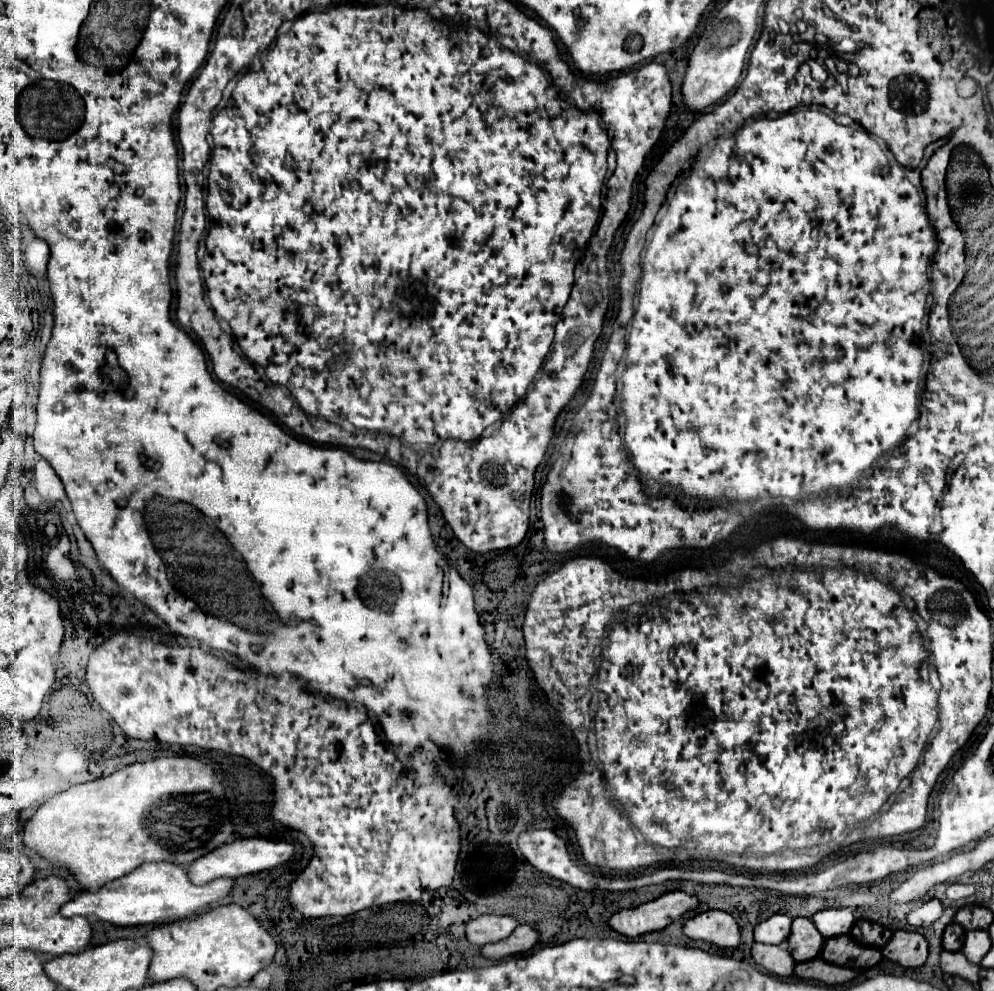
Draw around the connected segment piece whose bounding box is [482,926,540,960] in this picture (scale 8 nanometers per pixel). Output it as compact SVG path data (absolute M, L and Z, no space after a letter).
M518 926L512 936L508 936L506 940L502 942L496 942L496 944L488 944L482 948L482 954L486 958L506 958L506 956L512 956L512 954L522 954L522 952L528 952L534 948L534 944L538 942L540 934L532 928L532 926Z

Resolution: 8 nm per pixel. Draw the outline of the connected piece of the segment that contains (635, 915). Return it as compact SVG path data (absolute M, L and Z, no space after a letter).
M668 892L638 908L622 910L622 912L614 914L610 918L612 920L610 926L620 934L636 938L646 932L662 930L668 924L672 924L672 920L682 918L684 914L688 914L696 908L698 908L696 896L690 896L686 892Z

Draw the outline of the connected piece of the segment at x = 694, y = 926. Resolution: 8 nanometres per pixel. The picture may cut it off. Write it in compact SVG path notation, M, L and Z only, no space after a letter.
M708 910L690 918L684 926L684 934L694 940L706 940L722 948L736 948L740 944L738 922L720 910Z

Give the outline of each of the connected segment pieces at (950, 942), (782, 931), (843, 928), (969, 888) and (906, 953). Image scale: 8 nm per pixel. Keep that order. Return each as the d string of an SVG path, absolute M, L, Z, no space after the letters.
M952 922L946 930L944 930L944 950L962 950L964 946L964 928L956 922Z
M776 914L756 926L754 938L756 942L762 944L784 944L788 940L790 930L792 930L792 918L784 914Z
M838 908L838 910L820 910L812 916L816 928L824 938L848 934L854 924L854 914L850 908Z
M954 882L948 886L946 890L946 896L950 900L962 900L962 898L968 898L976 892L976 886L974 884L960 884L960 882Z
M898 930L894 938L886 944L884 956L904 968L918 968L928 958L928 942L920 932Z

